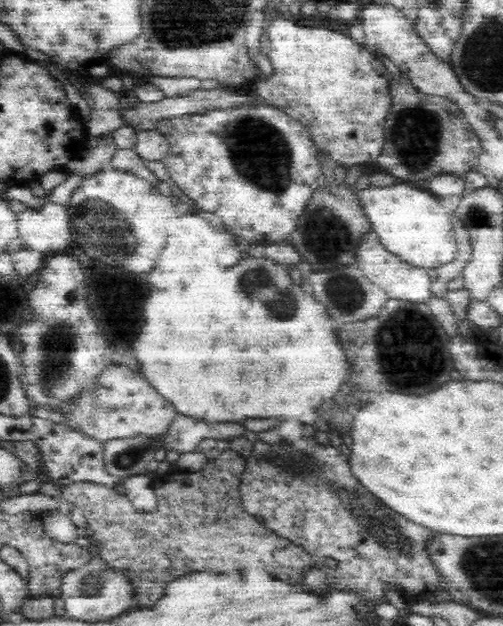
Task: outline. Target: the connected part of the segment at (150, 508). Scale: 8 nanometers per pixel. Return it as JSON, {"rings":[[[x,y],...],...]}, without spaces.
{"rings":[[[136,475],[122,480],[126,488],[126,500],[140,512],[154,512],[158,495],[152,475]]]}

